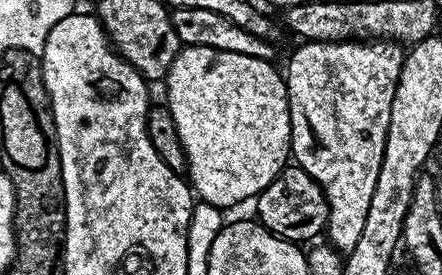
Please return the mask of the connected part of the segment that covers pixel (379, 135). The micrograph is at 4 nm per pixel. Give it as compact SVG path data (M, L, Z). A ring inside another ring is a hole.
M312 40L310 42L303 42L298 45L300 48L292 54L287 60L287 72L285 68L285 79L287 82L287 101L289 102L289 118L291 119L291 156L293 157L294 163L298 167L305 170L305 174L309 174L315 181L321 186L321 190L325 194L327 199L327 226L325 229L325 236L329 243L341 253L348 253L353 250L353 246L357 246L359 237L361 235L361 229L365 227L365 217L369 215L369 202L373 199L373 190L377 190L377 174L381 174L381 162L383 161L383 155L385 154L385 138L387 137L387 127L389 126L389 110L393 106L393 94L397 90L397 78L401 74L401 66L403 65L403 58L405 55L404 49L400 47L398 43L389 40L377 40L374 42L340 42L331 41L323 42L321 40Z

